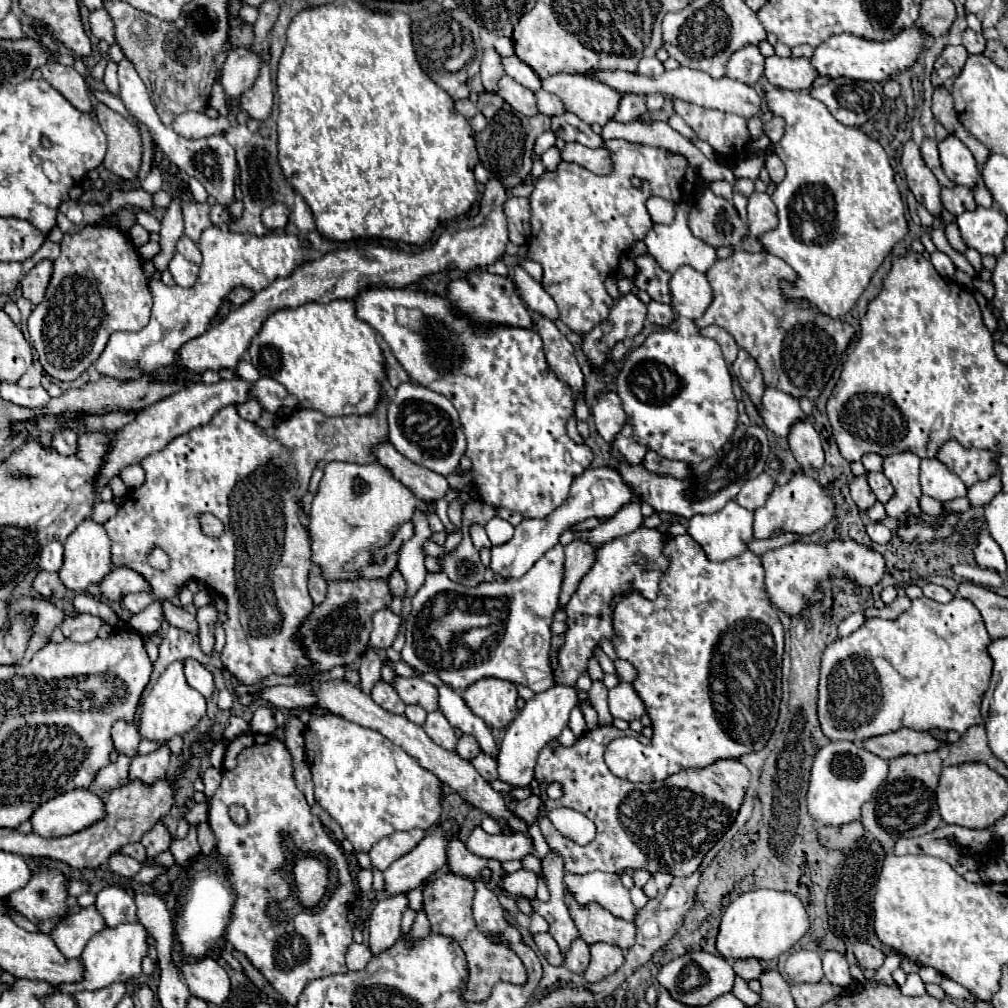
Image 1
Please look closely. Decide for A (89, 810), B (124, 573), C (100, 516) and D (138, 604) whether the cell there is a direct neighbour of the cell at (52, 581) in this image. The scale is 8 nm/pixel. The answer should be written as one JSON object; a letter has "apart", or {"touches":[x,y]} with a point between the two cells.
{"A":"apart","B":"apart","C":"apart","D":"apart"}

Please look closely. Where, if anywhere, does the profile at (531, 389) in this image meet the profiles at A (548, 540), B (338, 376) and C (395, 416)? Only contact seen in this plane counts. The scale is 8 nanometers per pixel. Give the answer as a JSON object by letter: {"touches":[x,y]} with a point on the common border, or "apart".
{"A":{"touches":[562,503]},"B":{"touches":[362,319]},"C":{"touches":[452,406]}}

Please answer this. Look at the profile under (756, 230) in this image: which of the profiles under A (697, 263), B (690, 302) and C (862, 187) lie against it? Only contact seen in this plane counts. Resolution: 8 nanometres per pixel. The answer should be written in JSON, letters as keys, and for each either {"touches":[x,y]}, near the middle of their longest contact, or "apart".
{"A":"apart","B":"apart","C":{"touches":[777,217]}}

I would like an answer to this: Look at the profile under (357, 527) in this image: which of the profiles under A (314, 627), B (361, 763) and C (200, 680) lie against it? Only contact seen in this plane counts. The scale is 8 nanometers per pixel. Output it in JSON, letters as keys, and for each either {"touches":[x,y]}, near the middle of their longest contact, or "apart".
{"A":{"touches":[344,580]},"B":"apart","C":"apart"}

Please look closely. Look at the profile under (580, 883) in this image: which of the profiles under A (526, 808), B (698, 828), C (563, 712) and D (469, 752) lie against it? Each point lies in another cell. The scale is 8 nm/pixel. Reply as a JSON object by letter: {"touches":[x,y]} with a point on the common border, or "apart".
{"A":"apart","B":{"touches":[592,871]},"C":"apart","D":"apart"}

